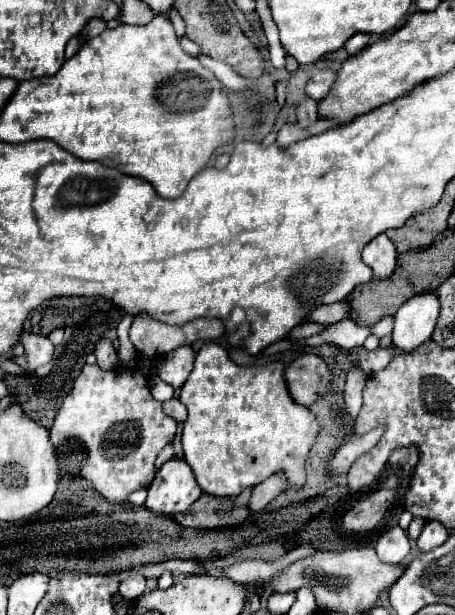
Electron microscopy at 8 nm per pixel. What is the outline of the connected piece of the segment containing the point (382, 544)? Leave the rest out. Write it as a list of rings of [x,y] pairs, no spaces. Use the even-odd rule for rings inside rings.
[[[394,526],[386,534],[382,534],[376,544],[376,552],[378,552],[380,560],[388,562],[388,564],[404,562],[408,550],[410,550],[410,542],[408,542],[406,532],[400,526]]]

